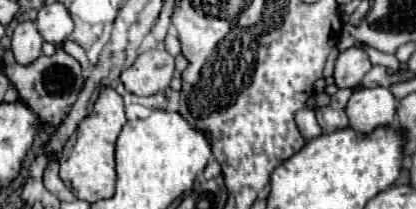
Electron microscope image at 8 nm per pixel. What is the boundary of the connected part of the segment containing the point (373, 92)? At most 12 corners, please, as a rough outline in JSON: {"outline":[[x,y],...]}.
{"outline":[[387,87],[361,89],[345,111],[349,127],[371,133],[395,121]]}

